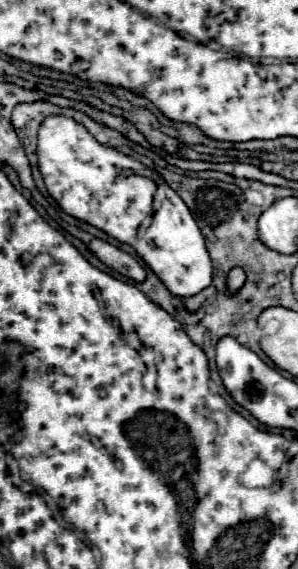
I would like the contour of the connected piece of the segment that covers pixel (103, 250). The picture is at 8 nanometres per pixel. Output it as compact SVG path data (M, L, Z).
M94 238L88 244L88 247L106 266L114 268L116 272L120 272L122 276L126 276L126 278L130 278L134 282L144 282L146 272L130 254L126 254L120 248L112 246L112 244L104 242L104 240L98 240L98 238Z

